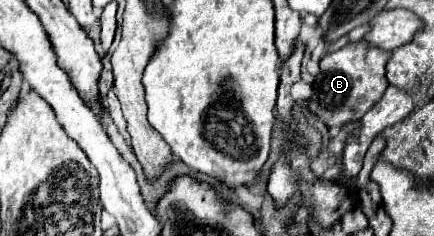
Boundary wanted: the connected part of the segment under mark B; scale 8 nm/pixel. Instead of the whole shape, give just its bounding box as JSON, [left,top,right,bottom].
[308,40,390,126]

